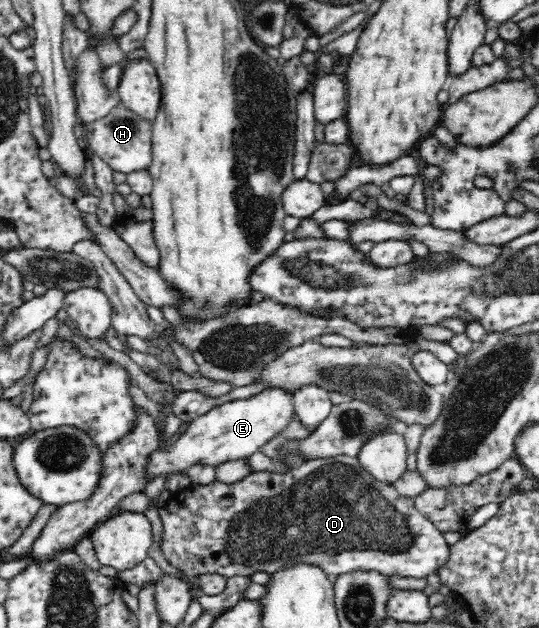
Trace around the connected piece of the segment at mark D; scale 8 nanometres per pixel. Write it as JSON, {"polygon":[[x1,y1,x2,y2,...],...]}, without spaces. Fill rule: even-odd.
{"polygon":[[337,455,329,458,313,459,299,467,293,469,289,473,269,472,262,470,250,472,245,475,239,482,225,483,223,480,211,481,209,485,193,485,181,491,175,491,168,498,166,504,159,508,161,520,163,521,164,533,162,535,162,553,167,559,169,565,173,565,175,569,179,569,185,576,197,576,198,574,221,574,231,578,233,576,249,577,255,571,263,571,267,575,273,571,277,571,283,563,291,563,293,559,302,561,303,563,318,563,329,575,329,577,337,577,345,571,359,571,359,569,378,569,383,573,399,577,413,577,417,579,426,578,428,575,438,574,442,567,451,557,451,545,447,543,444,532,439,531,431,520,415,508,412,498,401,496,393,486,378,483,371,475,359,466,356,457,349,455]]}

